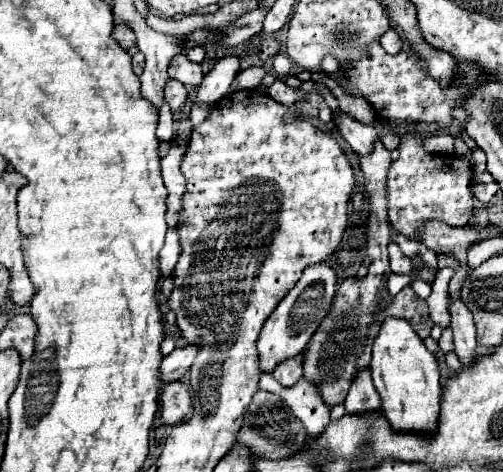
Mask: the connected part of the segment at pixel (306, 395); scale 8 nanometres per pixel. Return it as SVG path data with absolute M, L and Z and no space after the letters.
M263 373L259 389L279 395L291 407L295 417L305 425L311 437L319 437L319 433L323 433L323 429L329 425L329 409L323 403L317 387L309 381L301 379L293 387L281 387L271 373Z

